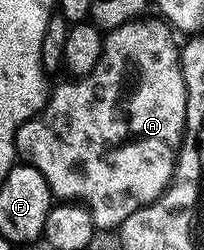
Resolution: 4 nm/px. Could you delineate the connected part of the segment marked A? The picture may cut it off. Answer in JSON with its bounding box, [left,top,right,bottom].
[17,19,187,230]

